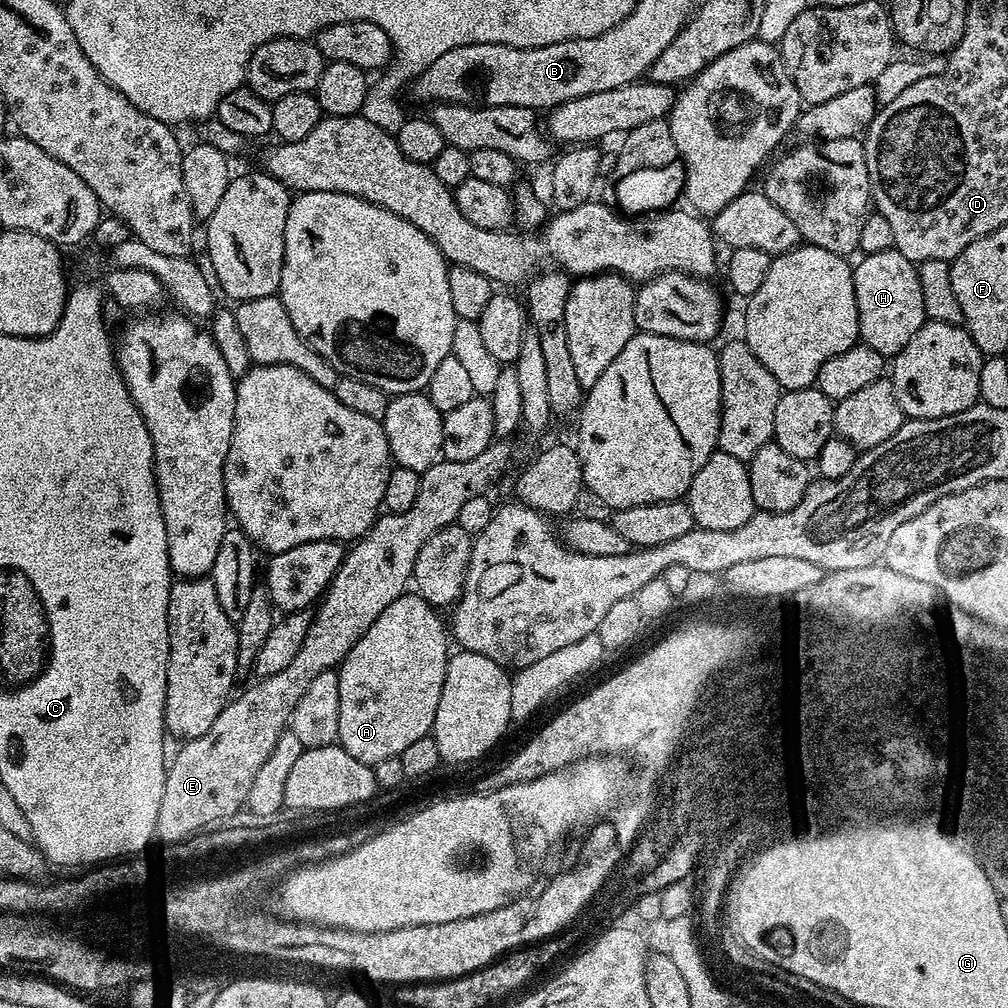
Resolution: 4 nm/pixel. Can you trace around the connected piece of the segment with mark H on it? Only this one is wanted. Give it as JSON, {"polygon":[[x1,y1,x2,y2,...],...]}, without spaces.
{"polygon":[[882,250,878,254,861,255,852,269,854,278,854,298,858,306,860,340,866,346,878,350,886,358,891,358,918,334,926,322,922,306,922,286,918,286,917,265,897,250]]}

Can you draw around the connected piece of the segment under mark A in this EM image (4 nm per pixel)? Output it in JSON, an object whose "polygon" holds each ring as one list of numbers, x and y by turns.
{"polygon":[[405,594,394,598,394,602,390,602,390,606,386,606,386,610,382,610,382,614,378,614,378,618,374,618,374,626,370,626,370,630,366,630,366,634,362,634,362,638,358,638,358,642,350,650,350,654,346,654,346,658,338,665,338,675,340,677,340,705,338,706,338,744,344,748,354,758,358,758,358,762,375,766,378,762,382,762,391,756,399,756,402,750,406,750,406,746,410,746,410,742,418,742,418,738,429,735,432,731,432,723,436,717,438,710,438,698,442,698,442,686,446,678,446,670,448,669,448,657,450,655,450,636,446,631,446,624,440,621,441,613,433,608,431,604,418,594]]}

